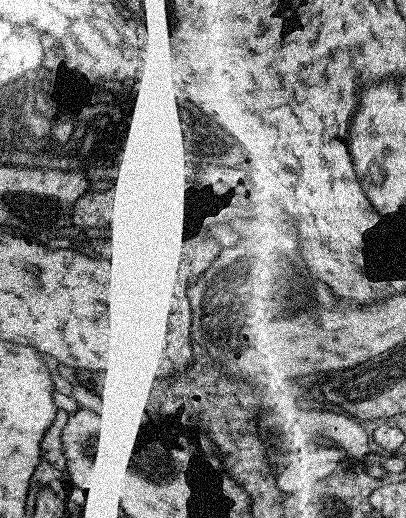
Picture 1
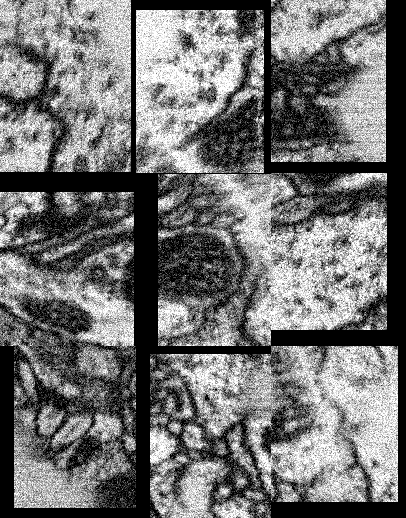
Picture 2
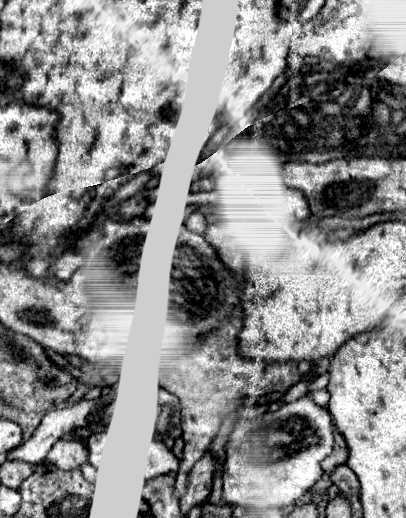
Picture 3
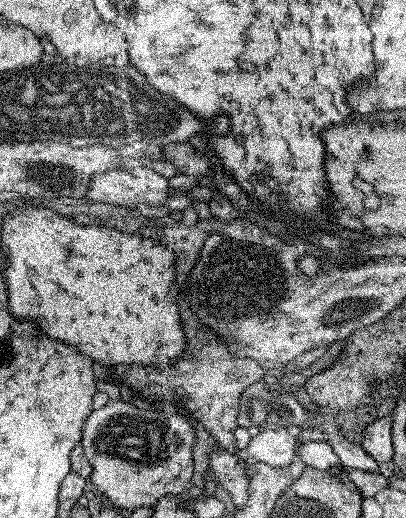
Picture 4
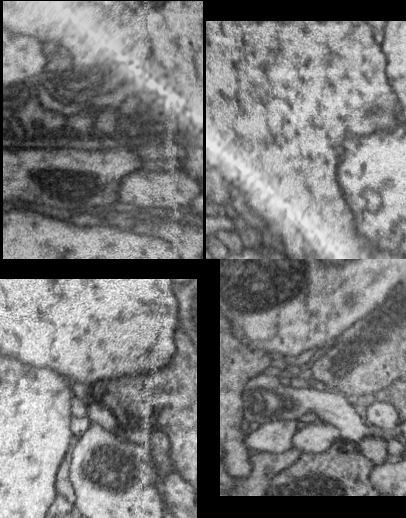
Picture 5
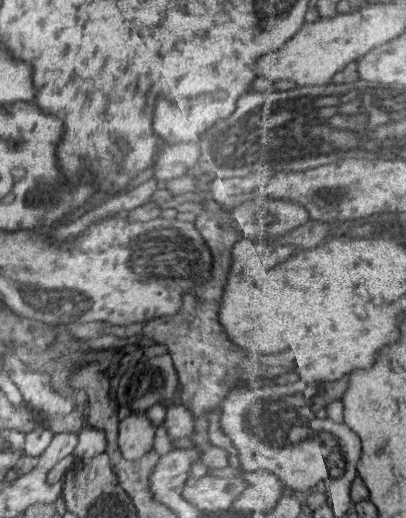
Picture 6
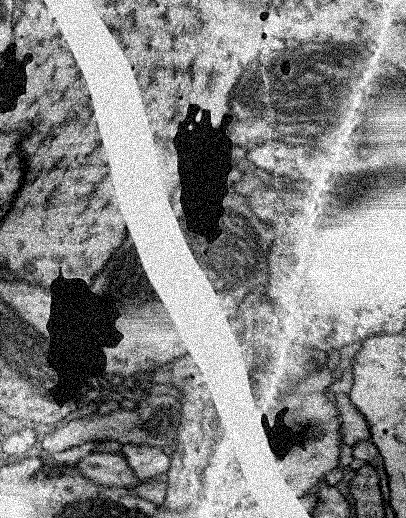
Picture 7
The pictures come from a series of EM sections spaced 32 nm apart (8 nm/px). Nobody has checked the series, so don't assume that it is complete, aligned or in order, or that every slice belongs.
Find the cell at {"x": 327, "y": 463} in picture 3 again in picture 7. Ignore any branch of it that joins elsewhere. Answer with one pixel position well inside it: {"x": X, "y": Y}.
{"x": 354, "y": 429}

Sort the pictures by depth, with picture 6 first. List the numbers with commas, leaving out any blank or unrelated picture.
6, 2, 4, 3, 5, 1, 7

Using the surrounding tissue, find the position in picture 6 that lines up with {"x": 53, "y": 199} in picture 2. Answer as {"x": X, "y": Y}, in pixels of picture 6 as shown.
{"x": 59, "y": 171}

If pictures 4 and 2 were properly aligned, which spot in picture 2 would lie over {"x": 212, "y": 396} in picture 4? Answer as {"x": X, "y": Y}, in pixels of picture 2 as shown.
{"x": 219, "y": 385}

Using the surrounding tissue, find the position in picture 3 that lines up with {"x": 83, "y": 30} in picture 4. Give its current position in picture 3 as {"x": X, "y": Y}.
{"x": 338, "y": 26}

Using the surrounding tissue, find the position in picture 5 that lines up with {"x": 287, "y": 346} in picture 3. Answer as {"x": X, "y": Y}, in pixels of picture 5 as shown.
{"x": 125, "y": 362}

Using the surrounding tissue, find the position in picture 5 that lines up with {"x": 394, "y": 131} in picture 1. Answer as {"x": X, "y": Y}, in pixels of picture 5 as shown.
{"x": 385, "y": 170}

